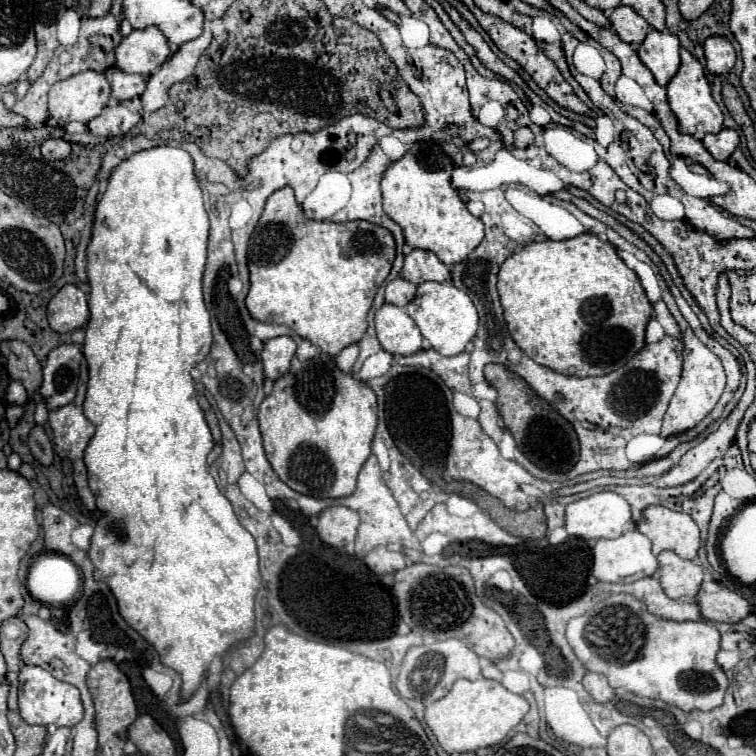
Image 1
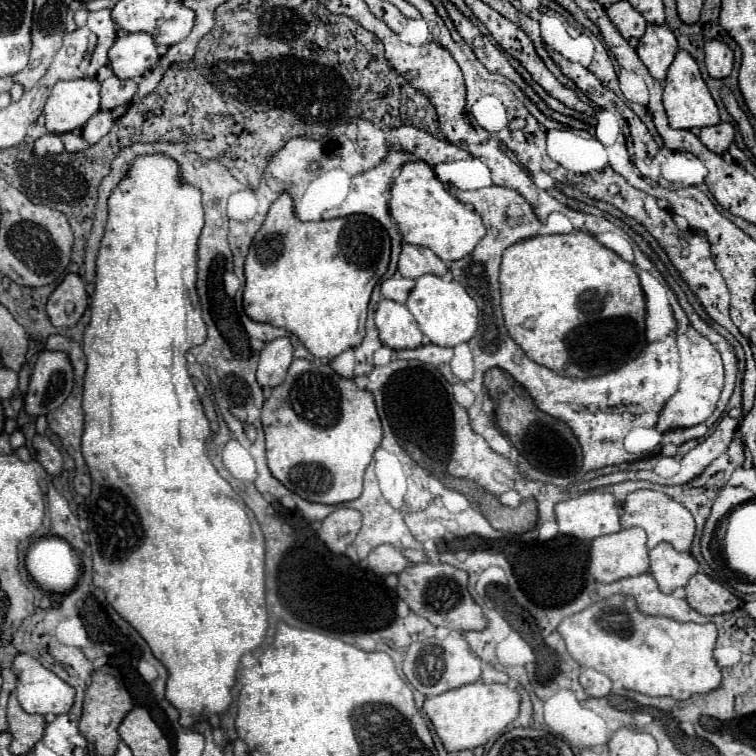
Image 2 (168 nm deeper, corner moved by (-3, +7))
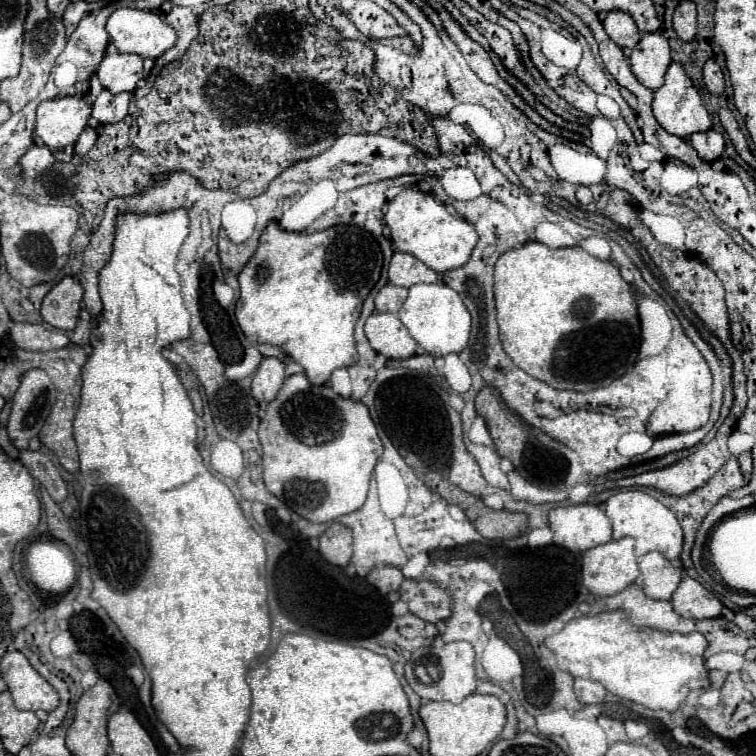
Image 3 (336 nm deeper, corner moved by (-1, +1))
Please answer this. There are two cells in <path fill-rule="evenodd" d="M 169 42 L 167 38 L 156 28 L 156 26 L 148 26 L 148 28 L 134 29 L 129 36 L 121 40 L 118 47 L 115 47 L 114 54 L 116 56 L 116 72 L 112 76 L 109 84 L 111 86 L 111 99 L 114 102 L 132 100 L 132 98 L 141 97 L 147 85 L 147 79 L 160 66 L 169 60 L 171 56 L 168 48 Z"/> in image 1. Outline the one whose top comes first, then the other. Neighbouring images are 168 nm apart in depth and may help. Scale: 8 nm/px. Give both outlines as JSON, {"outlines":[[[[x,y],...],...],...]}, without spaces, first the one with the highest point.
{"outlines":[[[[156,28],[134,29],[115,47],[116,68],[148,79],[171,56],[167,38]]],[[[120,69],[114,72],[114,76],[109,81],[111,86],[111,99],[114,102],[132,100],[141,97],[147,85],[147,79],[140,74],[126,74]]]]}

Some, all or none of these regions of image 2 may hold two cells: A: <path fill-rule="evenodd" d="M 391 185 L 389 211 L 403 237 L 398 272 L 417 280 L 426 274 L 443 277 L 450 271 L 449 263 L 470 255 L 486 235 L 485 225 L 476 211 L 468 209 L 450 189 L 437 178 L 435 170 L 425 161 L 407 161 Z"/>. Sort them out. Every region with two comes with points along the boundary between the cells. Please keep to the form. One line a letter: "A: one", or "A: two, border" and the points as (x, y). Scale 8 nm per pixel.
A: two, border (404, 242), (426, 246), (448, 263)

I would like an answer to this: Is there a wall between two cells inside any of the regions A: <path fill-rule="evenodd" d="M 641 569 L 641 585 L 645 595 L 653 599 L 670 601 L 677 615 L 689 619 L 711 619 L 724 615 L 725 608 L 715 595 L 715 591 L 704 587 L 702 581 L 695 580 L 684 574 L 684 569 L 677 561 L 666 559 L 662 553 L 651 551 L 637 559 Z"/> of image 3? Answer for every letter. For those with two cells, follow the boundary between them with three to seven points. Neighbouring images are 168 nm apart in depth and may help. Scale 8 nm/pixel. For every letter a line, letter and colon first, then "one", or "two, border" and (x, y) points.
A: two, border (684, 574), (674, 589), (670, 600)

